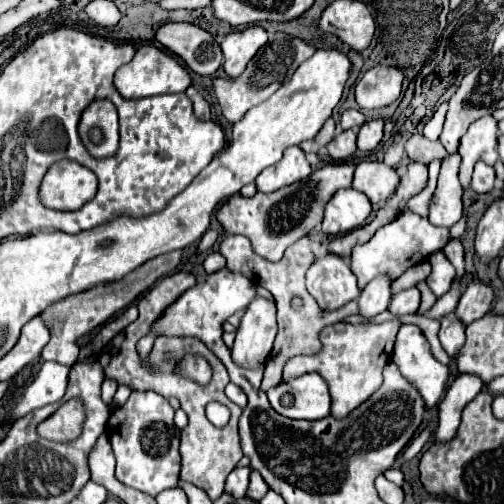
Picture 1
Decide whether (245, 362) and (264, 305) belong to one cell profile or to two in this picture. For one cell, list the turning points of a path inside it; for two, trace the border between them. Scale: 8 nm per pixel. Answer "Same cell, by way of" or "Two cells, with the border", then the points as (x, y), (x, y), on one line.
Same cell, by way of (248, 362)

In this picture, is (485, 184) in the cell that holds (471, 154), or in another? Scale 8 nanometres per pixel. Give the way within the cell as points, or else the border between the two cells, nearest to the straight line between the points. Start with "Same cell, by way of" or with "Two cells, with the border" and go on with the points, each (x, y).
Two cells, with the border (471, 189), (471, 177), (474, 171), (474, 166), (479, 161), (485, 162), (486, 164), (489, 164), (490, 166), (494, 167)

